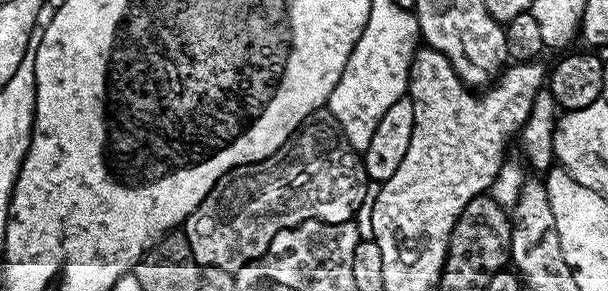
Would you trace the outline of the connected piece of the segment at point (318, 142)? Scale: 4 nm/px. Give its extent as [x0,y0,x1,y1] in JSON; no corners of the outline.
[182,119,370,273]

